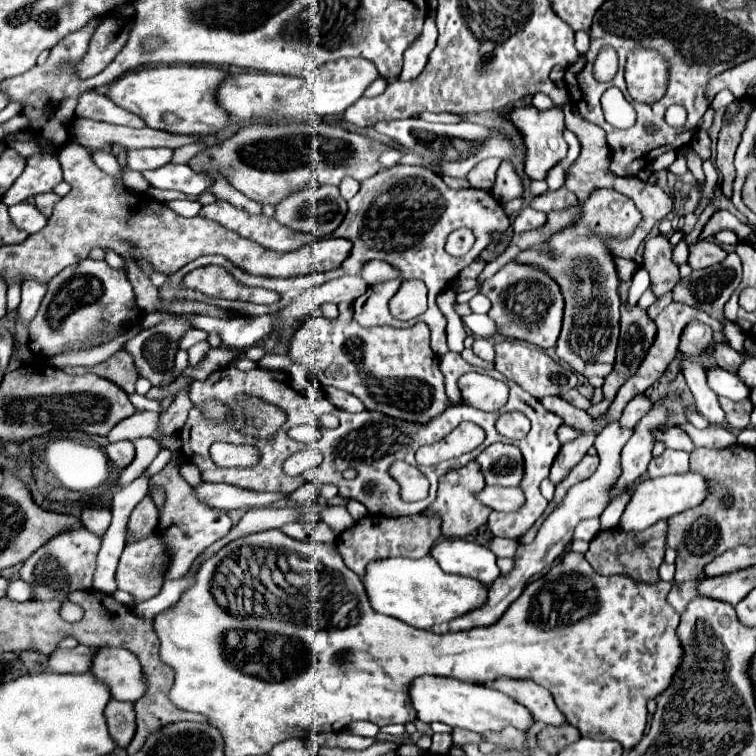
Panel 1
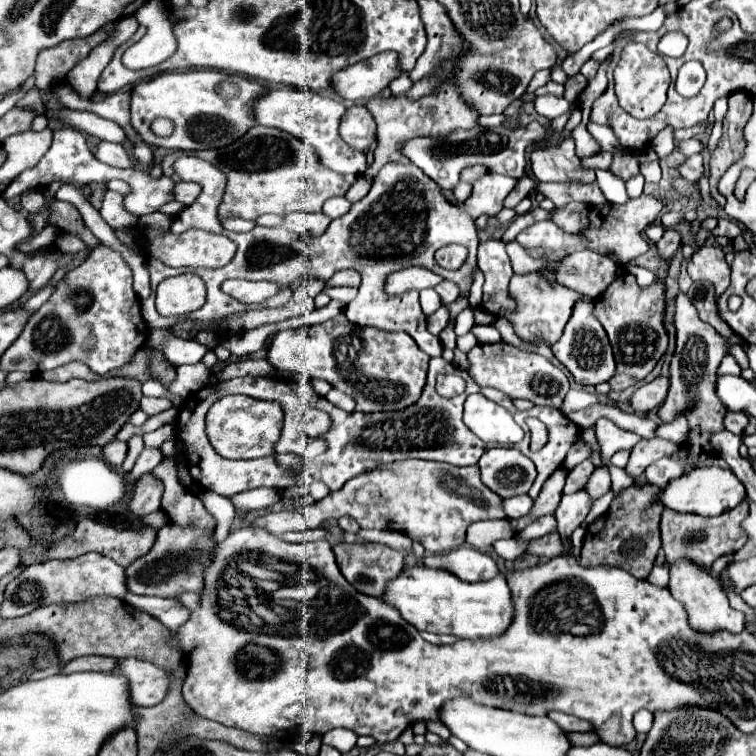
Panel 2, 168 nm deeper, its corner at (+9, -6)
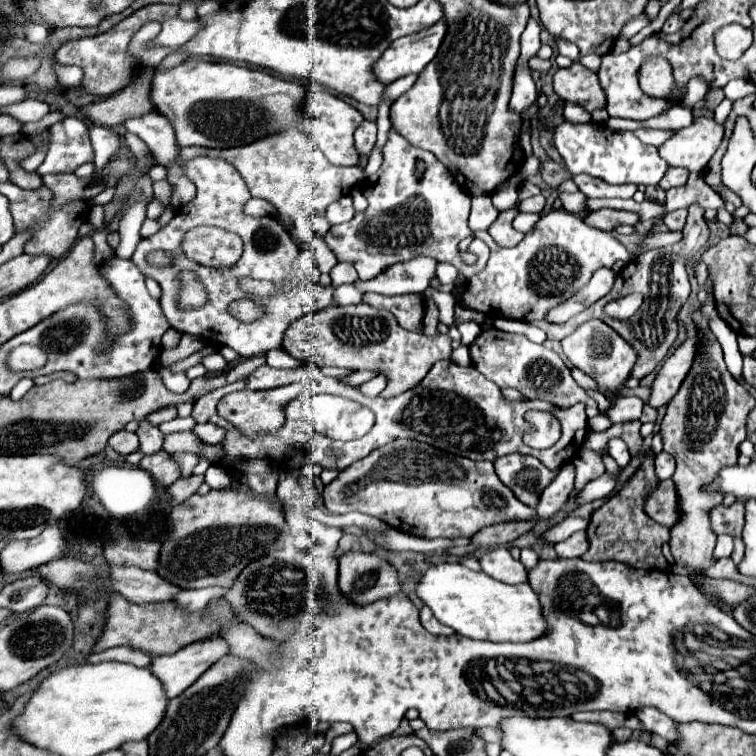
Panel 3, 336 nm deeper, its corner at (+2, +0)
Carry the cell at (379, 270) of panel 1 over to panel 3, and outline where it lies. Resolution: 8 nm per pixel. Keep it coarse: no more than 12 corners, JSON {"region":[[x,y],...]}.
{"region":[[338,263],[330,271],[332,285],[358,281],[354,265]]}

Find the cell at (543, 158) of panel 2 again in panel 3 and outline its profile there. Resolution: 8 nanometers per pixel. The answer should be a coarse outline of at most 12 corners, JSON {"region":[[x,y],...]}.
{"region":[[570,175],[586,197],[628,199],[634,184],[610,185],[590,175]]}

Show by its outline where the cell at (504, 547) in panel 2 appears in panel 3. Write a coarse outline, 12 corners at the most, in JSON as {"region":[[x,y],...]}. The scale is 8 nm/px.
{"region":[[564,519],[542,533],[546,543],[568,539],[576,529],[586,527],[588,521]]}

